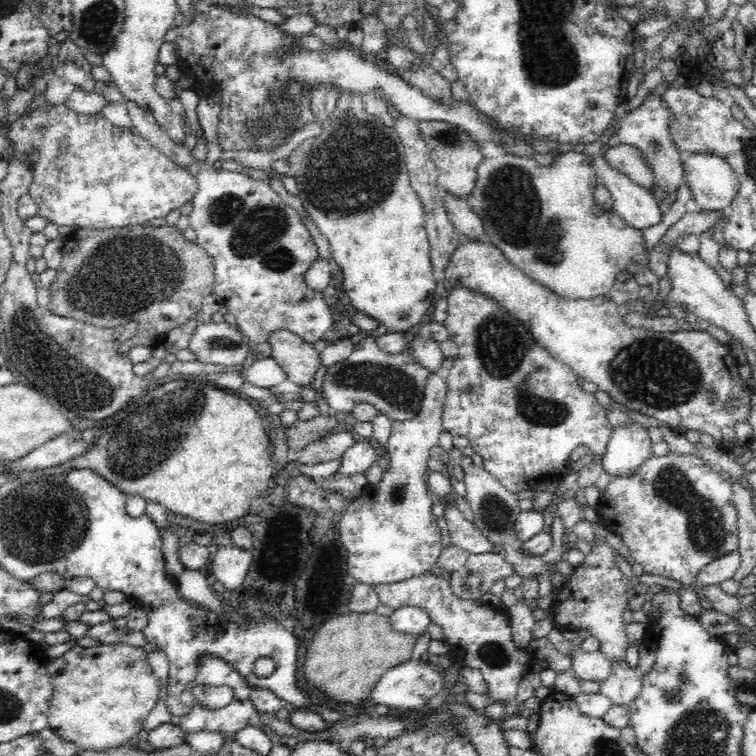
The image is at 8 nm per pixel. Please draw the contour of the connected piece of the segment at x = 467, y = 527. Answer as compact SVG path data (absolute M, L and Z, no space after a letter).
M453 500L444 501L444 512L449 528L449 544L466 549L469 553L492 550L492 544L484 538L482 531L472 521L466 520Z

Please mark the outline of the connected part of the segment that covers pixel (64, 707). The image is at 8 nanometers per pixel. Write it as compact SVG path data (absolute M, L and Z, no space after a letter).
M112 643L103 645L98 644L92 647L75 645L62 654L62 656L55 659L49 659L45 668L48 670L50 678L53 679L54 694L50 703L49 712L47 713L48 727L51 728L55 734L58 734L64 741L73 742L78 749L82 750L102 752L104 750L110 750L128 744L143 728L144 720L146 720L148 714L154 710L156 702L160 700L160 694L164 694L164 687L160 685L160 681L158 681L158 678L154 675L154 671L152 671L152 667L148 662L148 654L149 653L144 650L143 647L136 647L124 643Z

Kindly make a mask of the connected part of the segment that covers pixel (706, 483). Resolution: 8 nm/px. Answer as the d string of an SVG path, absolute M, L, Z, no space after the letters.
M669 452L658 457L650 454L638 467L612 475L608 490L600 500L600 516L603 526L610 532L618 534L629 548L635 562L644 567L647 575L659 575L681 583L682 606L697 616L703 609L698 596L690 587L697 575L717 558L725 557L738 548L738 509L732 502L730 479L724 480L716 469L710 468L696 454L678 455Z

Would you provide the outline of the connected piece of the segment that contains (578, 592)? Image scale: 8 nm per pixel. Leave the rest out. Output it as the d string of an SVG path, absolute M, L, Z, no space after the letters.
M596 540L592 552L586 554L582 566L578 566L568 580L568 584L558 592L554 612L556 612L556 626L561 632L567 630L582 630L588 628L592 636L600 640L600 652L611 661L622 660L626 656L627 638L623 612L627 609L628 601L636 591L632 588L631 580L624 576L616 563L616 556L604 540Z

